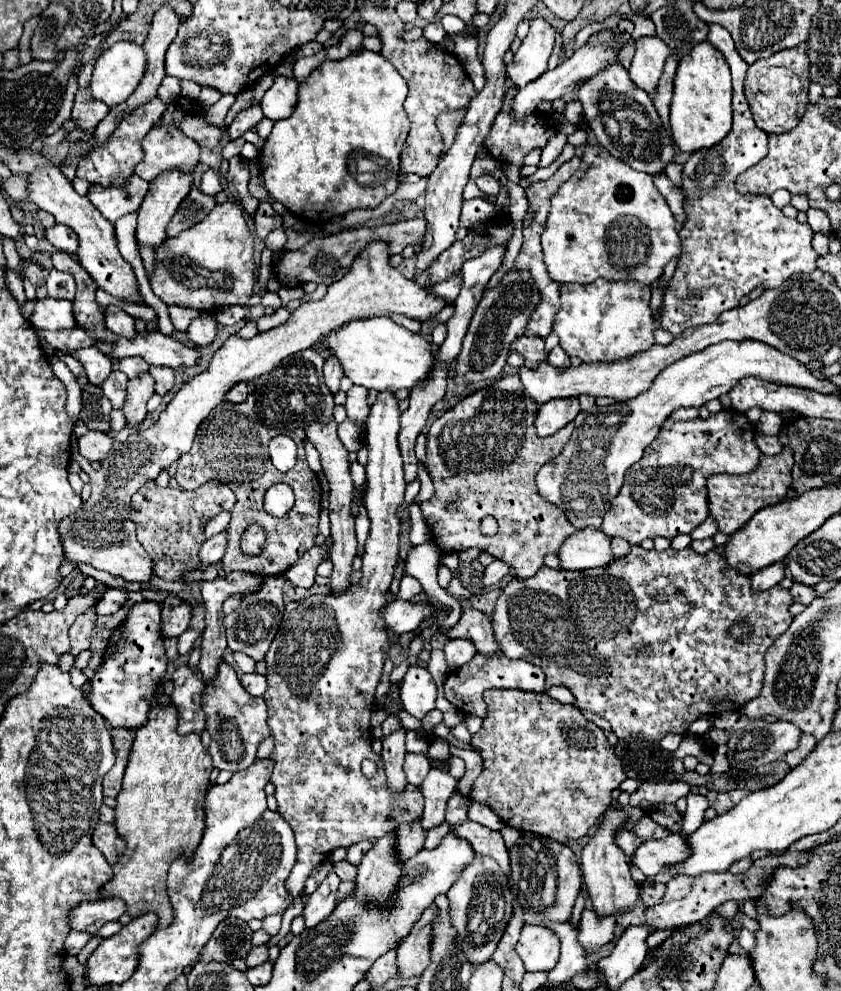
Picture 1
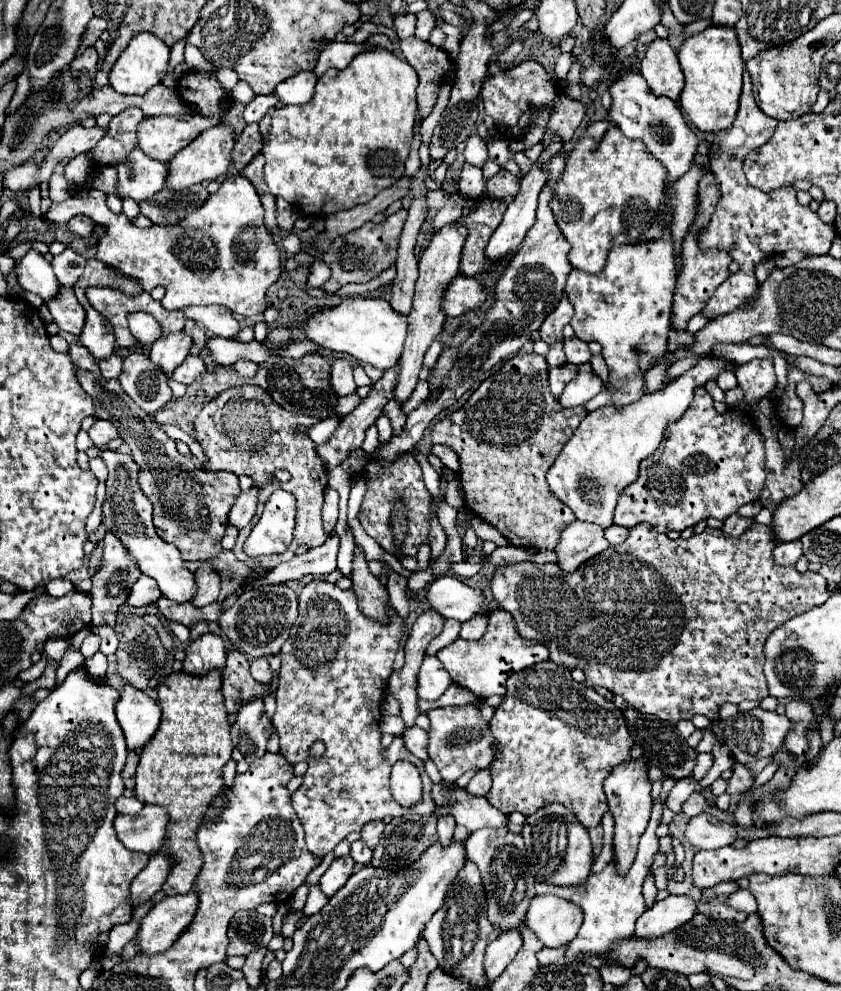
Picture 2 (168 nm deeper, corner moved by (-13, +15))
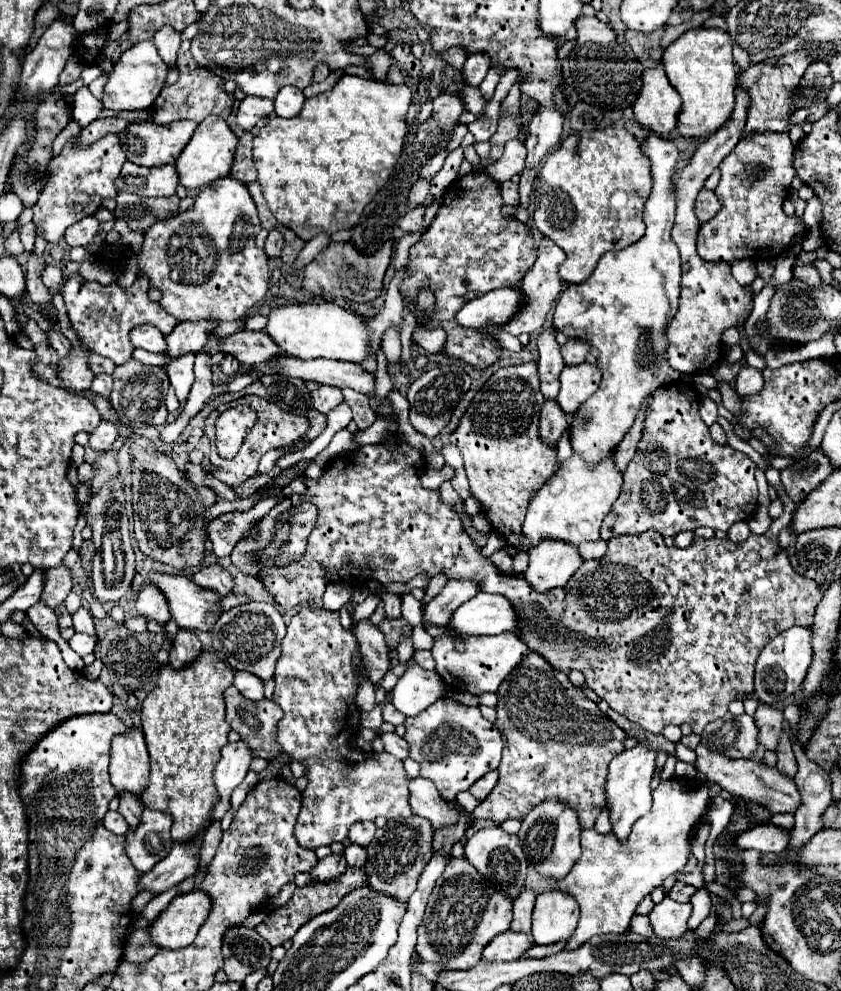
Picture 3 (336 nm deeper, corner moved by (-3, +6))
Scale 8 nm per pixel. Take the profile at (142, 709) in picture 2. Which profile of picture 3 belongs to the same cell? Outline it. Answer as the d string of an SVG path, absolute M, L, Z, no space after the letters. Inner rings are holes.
M132 728L130 734L122 734L114 738L112 742L112 758L110 758L110 782L116 788L118 794L134 794L136 798L142 796L146 784L148 784L148 750L144 744L144 734L140 728Z

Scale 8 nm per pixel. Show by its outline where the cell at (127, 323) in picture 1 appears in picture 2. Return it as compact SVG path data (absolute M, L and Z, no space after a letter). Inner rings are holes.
M138 311L138 313L130 313L128 315L128 323L130 323L130 331L136 337L136 341L142 347L150 347L158 337L160 337L160 325L156 323L156 319L150 313Z

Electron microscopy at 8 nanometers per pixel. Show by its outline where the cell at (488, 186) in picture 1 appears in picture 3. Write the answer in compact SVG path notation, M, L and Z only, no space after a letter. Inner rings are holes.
M504 182L502 186L502 198L508 206L518 206L520 204L520 194L518 194L518 184L514 182Z

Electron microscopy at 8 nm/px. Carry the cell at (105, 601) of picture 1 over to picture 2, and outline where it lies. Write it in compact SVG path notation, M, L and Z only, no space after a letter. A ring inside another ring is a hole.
M140 575L138 581L132 585L132 591L128 595L126 605L130 607L142 607L142 605L150 605L154 603L162 593L156 589L156 581L152 581L152 577L148 575Z

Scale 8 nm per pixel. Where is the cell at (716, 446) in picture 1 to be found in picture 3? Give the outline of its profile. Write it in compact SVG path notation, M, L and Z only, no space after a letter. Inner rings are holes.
M680 380L666 388L658 388L646 410L642 438L638 450L624 472L624 484L618 500L614 502L610 514L602 522L600 536L610 540L622 534L640 534L646 530L658 530L662 536L676 536L684 530L696 530L700 526L710 526L714 530L728 532L734 522L748 520L758 506L758 488L754 480L756 464L744 454L730 446L720 446L712 440L708 426L702 422L698 412L698 398L692 394L692 384Z

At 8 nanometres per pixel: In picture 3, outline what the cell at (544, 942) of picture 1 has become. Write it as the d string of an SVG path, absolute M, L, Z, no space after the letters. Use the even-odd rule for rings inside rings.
M548 890L538 894L532 914L532 934L538 944L554 944L568 940L578 922L578 902L562 890Z

